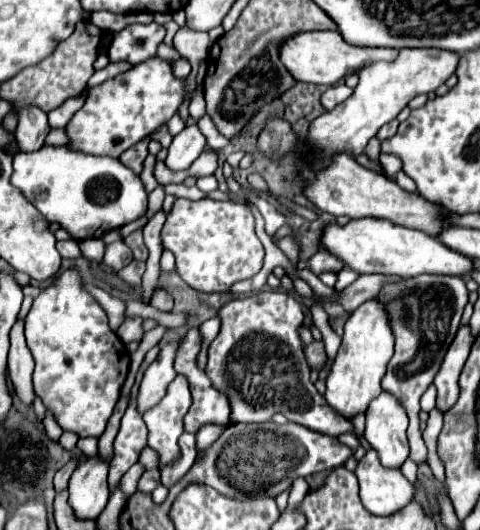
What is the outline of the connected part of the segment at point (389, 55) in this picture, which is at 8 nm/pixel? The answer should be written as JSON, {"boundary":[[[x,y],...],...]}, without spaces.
{"boundary":[[[317,30],[297,34],[295,38],[289,38],[281,46],[283,64],[287,66],[287,70],[291,70],[291,74],[295,74],[295,78],[299,82],[313,82],[313,84],[325,84],[325,86],[333,86],[333,84],[341,82],[347,74],[355,74],[363,66],[369,66],[373,62],[379,62],[379,60],[389,62],[397,54],[399,54],[399,50],[395,50],[395,48],[359,48],[359,46],[351,46],[343,40],[343,36],[339,32],[317,32]]]}

